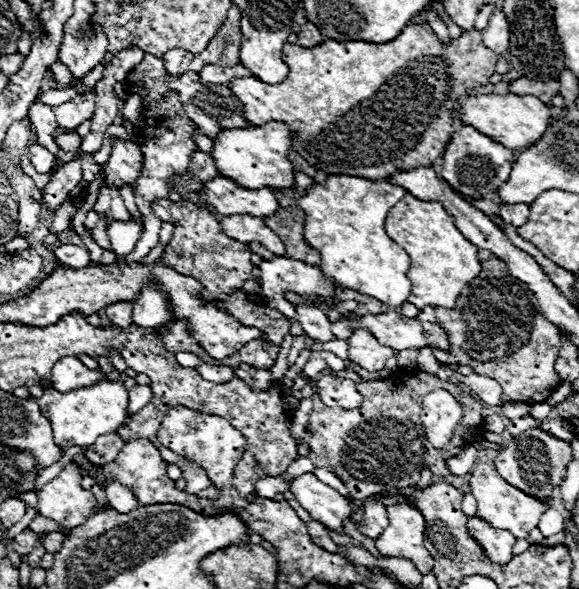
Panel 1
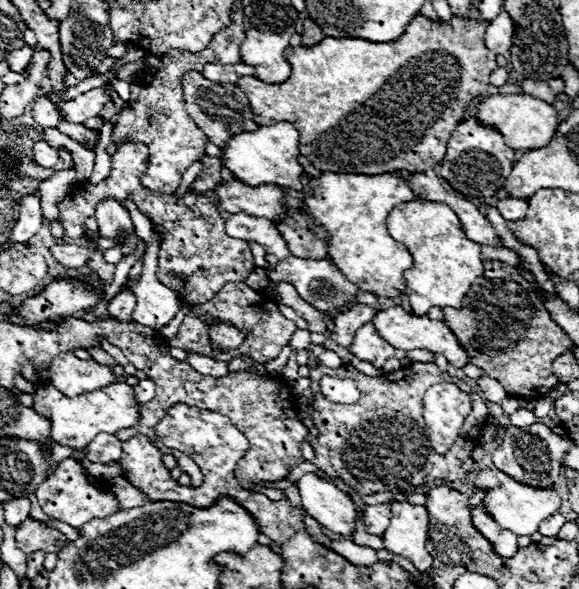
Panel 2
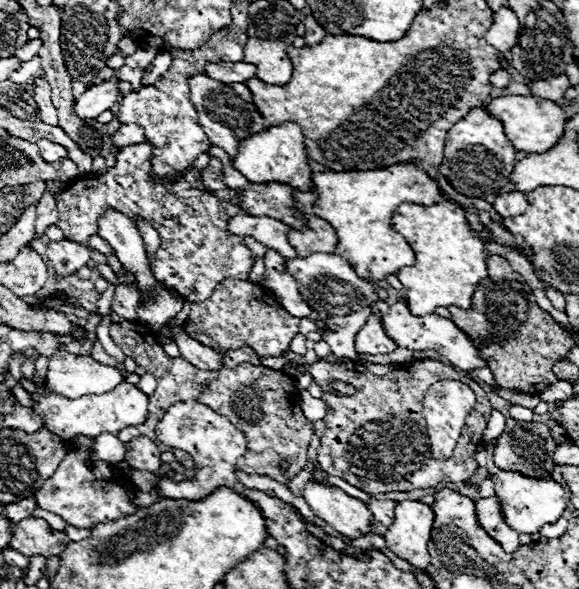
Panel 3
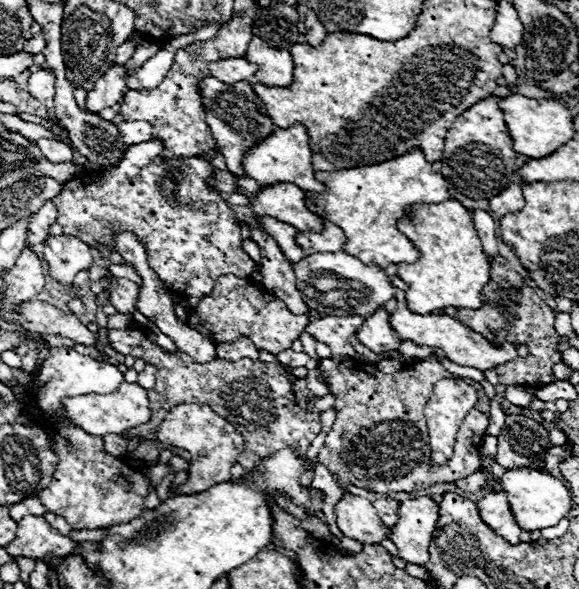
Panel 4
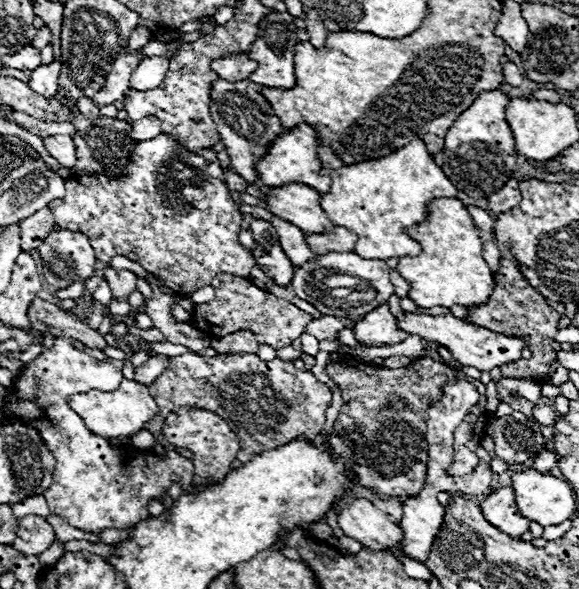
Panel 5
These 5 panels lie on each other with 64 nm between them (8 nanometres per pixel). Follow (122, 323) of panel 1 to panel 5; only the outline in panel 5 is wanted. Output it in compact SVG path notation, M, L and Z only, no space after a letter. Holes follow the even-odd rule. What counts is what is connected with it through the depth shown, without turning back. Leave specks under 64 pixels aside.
M112 266L106 268L104 276L106 276L106 280L108 280L110 288L112 288L112 294L118 296L118 298L130 296L130 292L136 288L136 280L138 280L138 276L134 272L130 272L130 270L116 270Z

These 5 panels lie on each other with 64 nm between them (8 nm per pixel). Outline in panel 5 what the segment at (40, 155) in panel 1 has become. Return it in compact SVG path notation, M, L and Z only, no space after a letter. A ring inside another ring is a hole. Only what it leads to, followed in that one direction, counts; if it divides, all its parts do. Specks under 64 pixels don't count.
M58 134L58 136L48 136L44 138L44 146L46 150L64 166L72 168L78 160L76 156L76 146L74 146L74 140L72 136L64 136L64 134Z

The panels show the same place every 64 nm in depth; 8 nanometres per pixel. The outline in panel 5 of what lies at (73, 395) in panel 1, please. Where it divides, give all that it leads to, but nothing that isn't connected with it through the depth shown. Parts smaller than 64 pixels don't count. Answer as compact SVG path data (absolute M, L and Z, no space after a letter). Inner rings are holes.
M122 378L118 390L114 392L90 390L86 394L74 394L70 398L70 408L82 416L82 420L94 434L102 438L120 438L120 440L128 440L134 434L138 434L144 428L144 424L158 414L158 404L150 396L148 386L128 378Z

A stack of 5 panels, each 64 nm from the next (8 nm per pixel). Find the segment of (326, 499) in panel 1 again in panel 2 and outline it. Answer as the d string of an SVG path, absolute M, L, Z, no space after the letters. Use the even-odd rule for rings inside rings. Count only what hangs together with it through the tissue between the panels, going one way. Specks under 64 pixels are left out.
M304 474L298 480L302 506L312 518L336 534L352 536L360 508L334 484L320 480L316 474Z

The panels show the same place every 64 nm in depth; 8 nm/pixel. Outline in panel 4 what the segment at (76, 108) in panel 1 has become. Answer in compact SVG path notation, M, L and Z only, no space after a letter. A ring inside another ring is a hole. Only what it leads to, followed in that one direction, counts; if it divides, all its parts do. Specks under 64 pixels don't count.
M112 66L94 86L94 90L88 92L86 96L86 108L92 114L98 114L102 108L114 106L124 98L126 88L126 68L124 66Z

